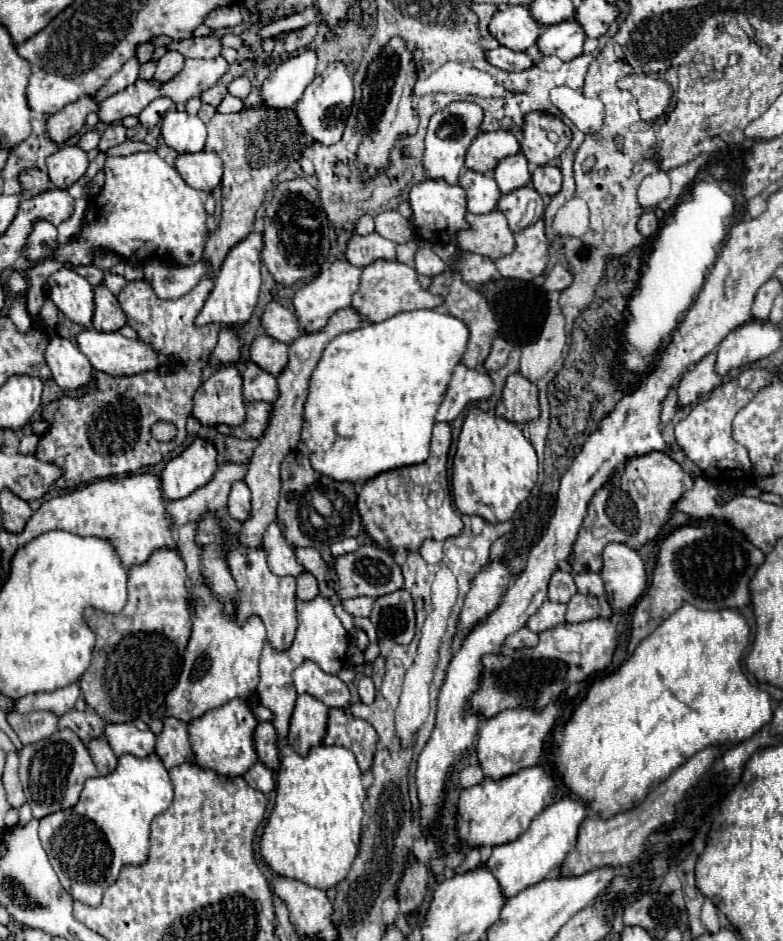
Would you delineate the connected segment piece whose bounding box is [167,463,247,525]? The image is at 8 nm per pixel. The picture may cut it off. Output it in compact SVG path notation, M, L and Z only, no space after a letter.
M227 463L217 469L215 477L201 489L193 491L185 499L169 501L167 511L173 517L173 525L183 525L187 521L197 521L201 515L217 513L227 505L229 489L235 481L245 477L247 465L241 463Z

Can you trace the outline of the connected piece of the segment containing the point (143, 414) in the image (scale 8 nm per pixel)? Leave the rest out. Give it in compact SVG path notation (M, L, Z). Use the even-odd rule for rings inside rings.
M207 273L201 277L201 281L183 297L179 299L159 299L153 291L153 287L147 281L131 281L127 287L119 293L119 303L127 315L127 325L131 325L135 331L139 331L139 339L153 345L157 351L181 359L183 367L173 369L171 375L161 375L157 371L149 371L147 375L133 375L133 377L111 377L107 373L95 371L95 389L87 391L83 397L63 397L43 409L43 419L49 421L47 433L41 437L39 449L35 453L37 459L55 463L63 469L63 475L57 481L57 487L61 489L73 489L83 483L89 483L93 479L113 477L121 473L135 473L141 467L159 463L167 453L171 453L175 447L179 447L185 441L185 421L191 415L193 409L193 393L201 385L201 371L209 361L209 353L217 345L217 335L221 325L195 325L195 317L205 305L205 299L209 297L213 289L213 273ZM155 421L167 421L177 427L177 435L173 441L157 441L151 435L151 425Z

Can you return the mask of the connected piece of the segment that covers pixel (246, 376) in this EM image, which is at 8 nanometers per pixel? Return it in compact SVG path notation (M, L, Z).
M247 361L243 369L243 397L247 401L273 403L279 397L277 379L271 373L257 367L253 361Z

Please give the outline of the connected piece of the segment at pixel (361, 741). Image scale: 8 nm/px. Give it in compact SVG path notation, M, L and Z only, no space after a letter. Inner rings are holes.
M331 709L323 743L341 745L353 751L361 771L365 773L373 763L373 755L377 747L377 733L367 721L349 717L345 715L343 709Z

